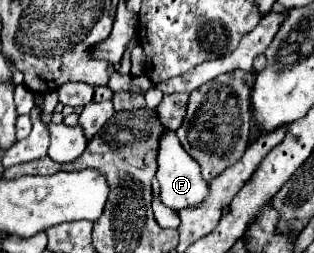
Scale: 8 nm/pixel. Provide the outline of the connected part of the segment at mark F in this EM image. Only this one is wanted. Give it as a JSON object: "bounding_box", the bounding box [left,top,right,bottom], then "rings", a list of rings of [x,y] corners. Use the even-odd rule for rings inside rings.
{"bounding_box":[157,129,209,211],"rings":[[[167,129],[163,133],[163,139],[161,139],[161,145],[159,145],[159,153],[157,153],[157,163],[159,163],[157,181],[159,181],[159,189],[161,189],[159,199],[161,199],[163,205],[167,205],[169,209],[181,211],[181,209],[187,209],[187,207],[197,207],[197,205],[201,205],[207,199],[209,181],[203,179],[199,163],[181,147],[175,131]]]}

